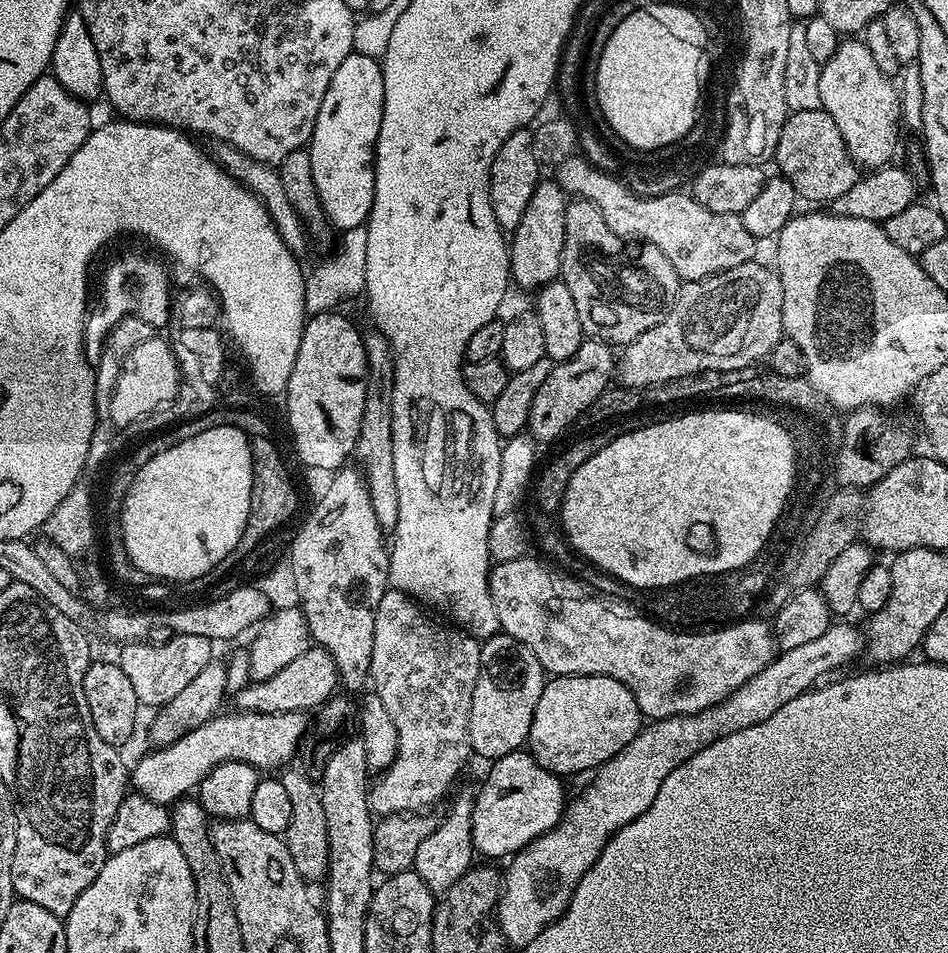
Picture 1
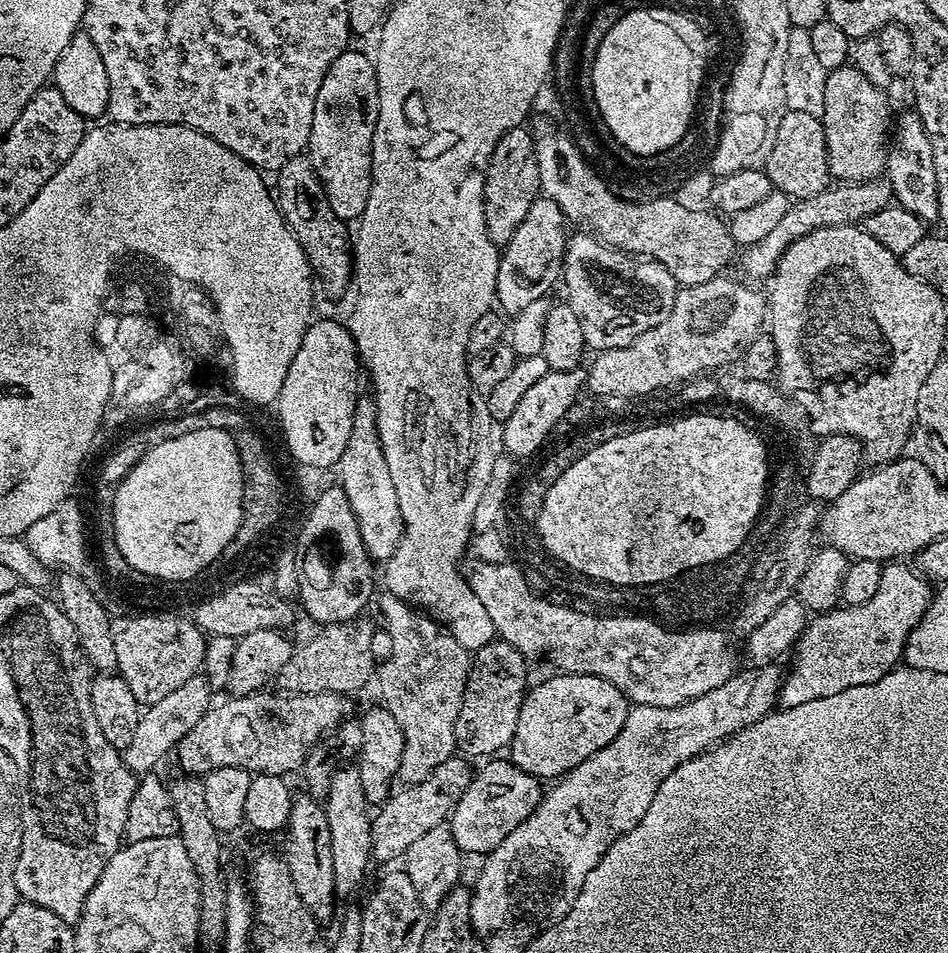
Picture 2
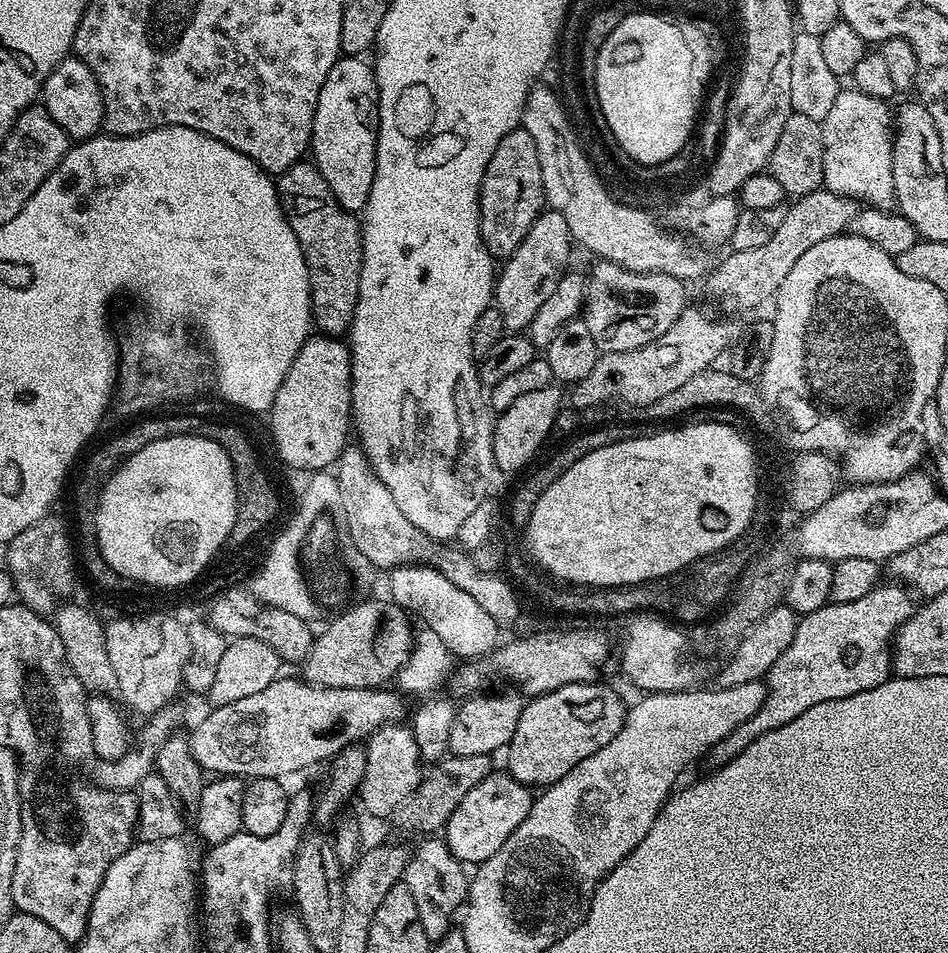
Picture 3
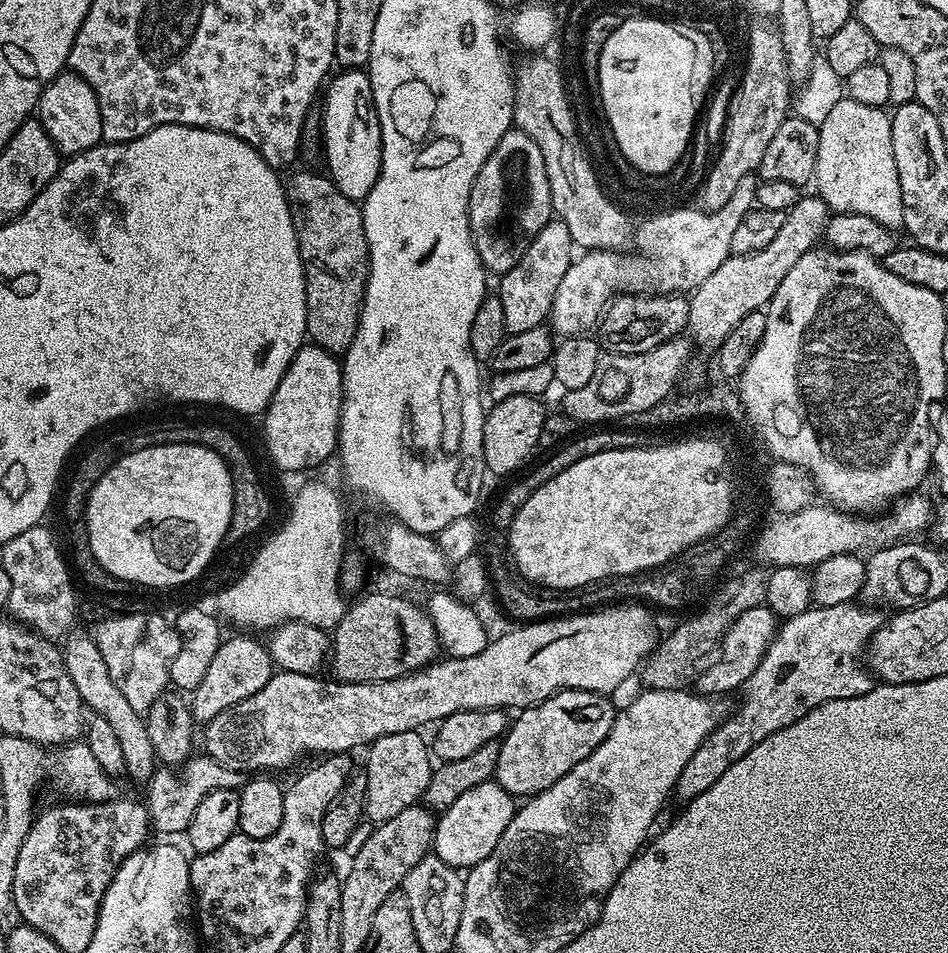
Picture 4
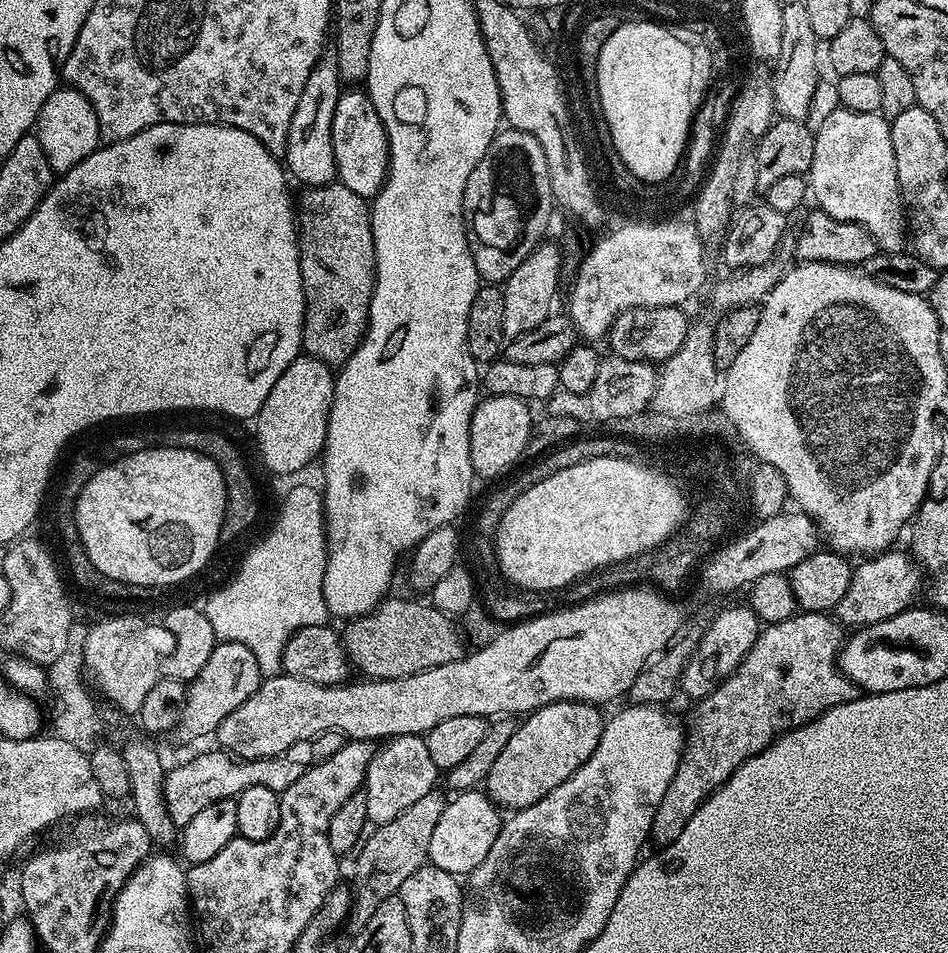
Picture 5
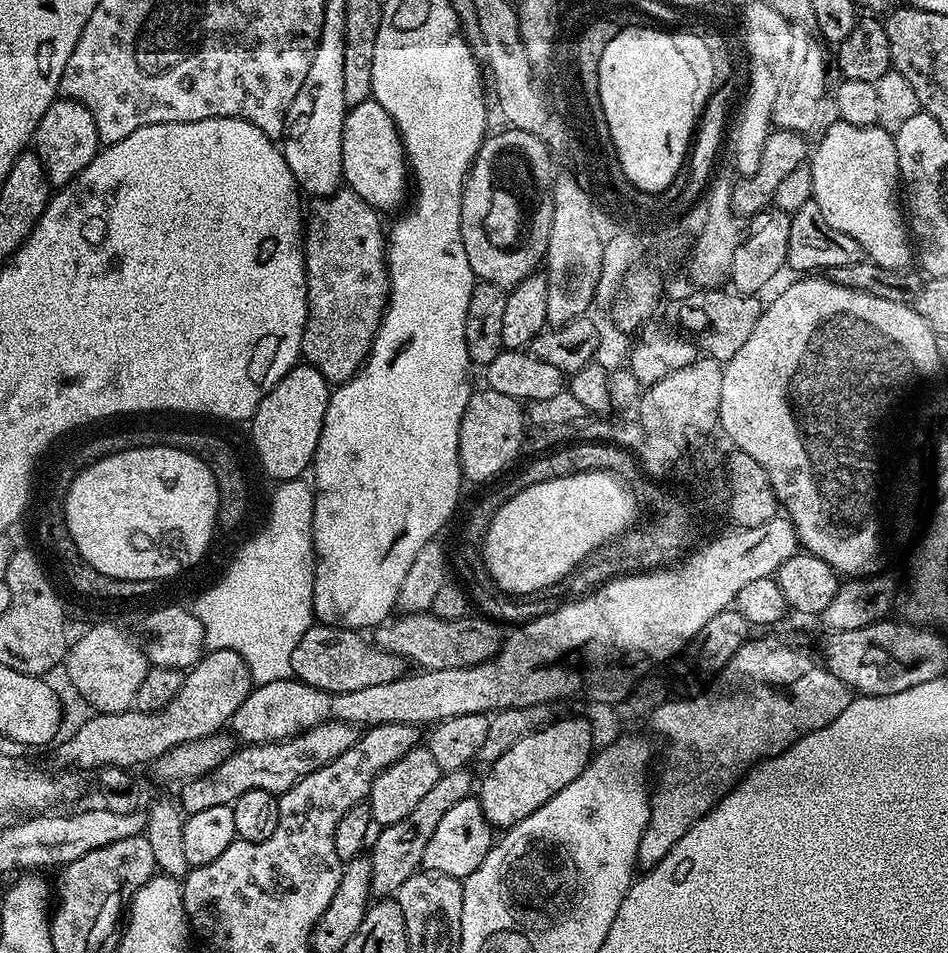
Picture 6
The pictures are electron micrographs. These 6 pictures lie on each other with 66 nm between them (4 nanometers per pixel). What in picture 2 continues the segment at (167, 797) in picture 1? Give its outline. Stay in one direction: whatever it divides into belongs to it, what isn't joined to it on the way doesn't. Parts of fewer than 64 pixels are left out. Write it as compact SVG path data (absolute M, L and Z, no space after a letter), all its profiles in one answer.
M272 690L253 692L251 696L228 698L225 704L218 703L208 709L200 721L174 749L174 758L180 763L181 773L203 778L219 768L241 768L262 776L287 777L288 772L303 769L308 752L325 736L345 723L348 712L347 695L338 692L319 692L313 696L277 694Z

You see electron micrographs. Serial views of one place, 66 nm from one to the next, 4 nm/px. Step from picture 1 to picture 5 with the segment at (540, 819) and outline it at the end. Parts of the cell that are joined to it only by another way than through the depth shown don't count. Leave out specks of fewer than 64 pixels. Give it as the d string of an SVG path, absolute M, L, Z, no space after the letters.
M473 790L453 795L445 803L442 818L438 818L438 826L434 826L428 863L457 878L467 877L484 861L486 854L490 854L490 846L494 846L494 838L498 838L500 833L502 816L499 814L497 805L483 791Z

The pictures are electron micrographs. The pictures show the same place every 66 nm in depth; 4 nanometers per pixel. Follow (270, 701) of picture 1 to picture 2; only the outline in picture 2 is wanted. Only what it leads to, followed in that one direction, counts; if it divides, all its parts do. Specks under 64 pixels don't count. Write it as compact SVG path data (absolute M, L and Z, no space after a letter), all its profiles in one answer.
M364 618L357 619L355 622L337 622L321 627L319 630L321 632L317 636L310 637L301 648L299 645L293 651L290 662L282 666L274 681L277 689L297 696L313 696L319 692L353 694L352 692L358 691L371 676L373 679L378 668L378 656L376 660L376 652L372 649L372 628Z

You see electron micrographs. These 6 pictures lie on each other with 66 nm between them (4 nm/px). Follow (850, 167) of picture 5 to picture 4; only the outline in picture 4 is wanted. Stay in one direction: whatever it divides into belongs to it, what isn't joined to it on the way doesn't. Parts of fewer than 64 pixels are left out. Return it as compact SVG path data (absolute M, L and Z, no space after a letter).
M843 98L819 126L815 191L835 213L858 213L873 218L893 232L904 225L901 183L894 163L892 118L884 108L862 106Z

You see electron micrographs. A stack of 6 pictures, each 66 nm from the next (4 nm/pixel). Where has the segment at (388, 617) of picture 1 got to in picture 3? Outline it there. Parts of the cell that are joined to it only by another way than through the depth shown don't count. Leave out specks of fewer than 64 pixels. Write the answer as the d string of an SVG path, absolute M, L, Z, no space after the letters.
M421 627L415 633L412 642L412 653L408 661L402 666L402 670L394 677L394 684L405 697L428 696L416 709L410 712L410 727L414 738L418 742L420 759L424 762L435 762L444 759L448 752L448 739L450 738L450 726L454 722L456 708L453 701L447 695L432 696L440 687L445 687L446 681L454 671L454 657L452 651L434 634L434 630Z

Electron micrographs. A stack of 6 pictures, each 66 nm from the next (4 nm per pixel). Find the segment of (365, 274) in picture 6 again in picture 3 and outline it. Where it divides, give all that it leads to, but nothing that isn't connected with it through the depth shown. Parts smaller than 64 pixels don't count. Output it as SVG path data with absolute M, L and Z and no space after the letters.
M311 162L295 164L279 173L275 185L282 210L290 222L290 230L294 230L298 246L302 246L315 327L323 335L343 337L351 329L352 315L358 302L364 249L361 221L353 213L338 206L334 194L330 194L330 186L326 186L326 178L322 178L316 165Z

